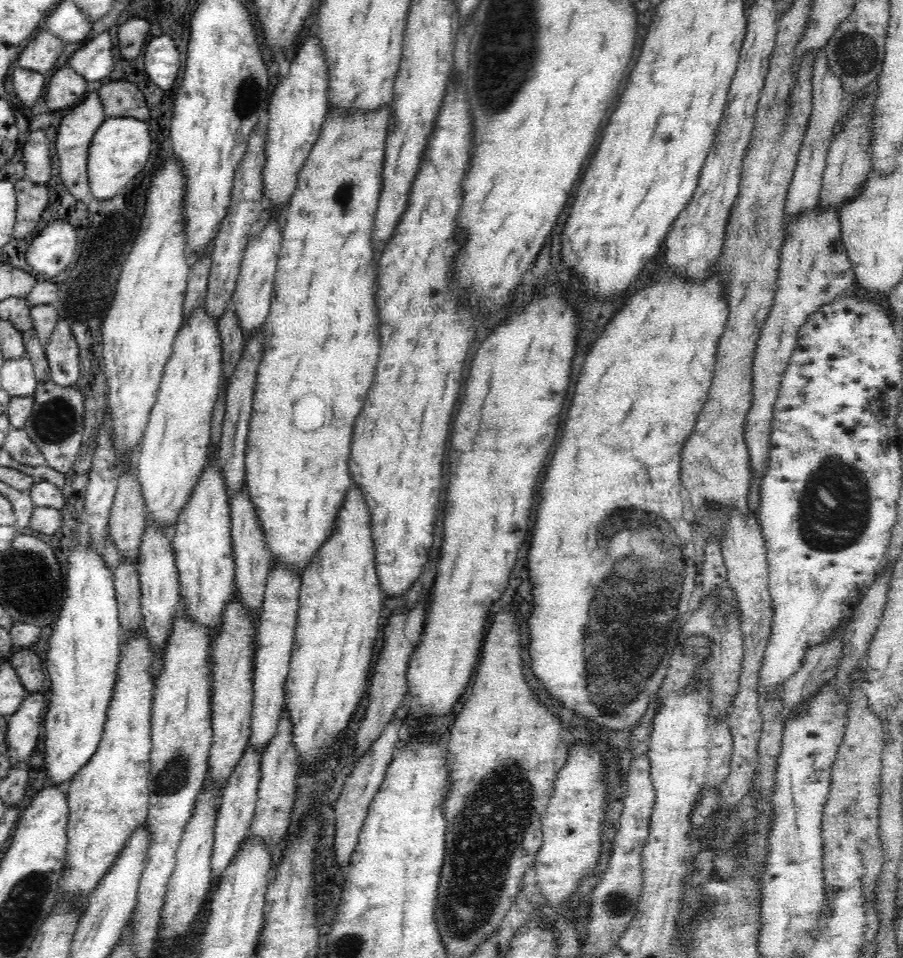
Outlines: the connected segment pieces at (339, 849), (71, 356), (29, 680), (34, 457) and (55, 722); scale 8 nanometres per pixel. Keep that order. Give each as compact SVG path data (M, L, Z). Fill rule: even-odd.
M390 716L390 722L386 722L386 728L378 734L376 742L372 742L372 748L368 748L368 753L359 761L359 764L354 764L352 772L348 775L342 792L334 804L334 812L336 818L336 838L334 838L334 854L336 854L336 862L340 868L345 868L351 864L352 854L355 853L355 846L358 844L358 838L360 831L363 829L364 820L368 814L368 806L371 805L372 798L375 798L376 794L379 793L380 786L384 782L384 777L387 776L388 765L392 763L393 756L398 750L398 744L400 743L400 730L403 726L403 718Z
M64 319L56 324L45 345L45 353L54 384L65 387L76 384L80 378L79 348L70 324Z
M29 649L15 651L9 664L16 669L24 688L29 694L44 689L44 670L38 654Z
M10 429L4 444L1 446L20 464L30 466L47 466L44 455L34 442L28 437L24 429Z
M79 534L73 538L73 546L68 556L68 567L64 569L65 598L58 617L51 623L53 634L49 639L50 648L46 653L46 670L50 675L50 706L44 718L46 728L46 766L48 782L58 784L68 790L68 784L98 750L107 721L108 706L116 685L116 670L121 660L122 640L118 603L112 573L105 565L102 555L89 546L89 542L80 542Z

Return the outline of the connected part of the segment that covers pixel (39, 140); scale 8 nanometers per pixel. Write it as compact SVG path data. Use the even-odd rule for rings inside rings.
M34 130L28 136L28 141L21 152L26 163L24 180L40 182L40 185L46 184L52 176L52 158L50 158L50 142L44 130Z

